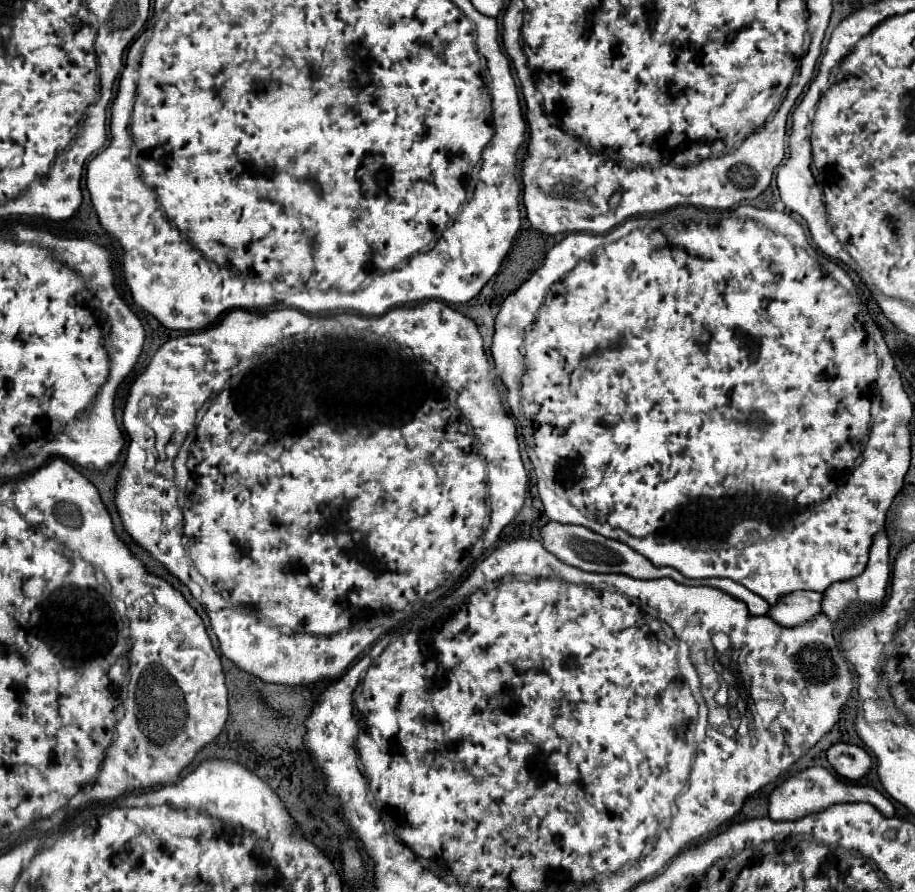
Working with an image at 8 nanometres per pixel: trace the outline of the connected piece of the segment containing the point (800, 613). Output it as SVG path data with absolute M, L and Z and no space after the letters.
M815 591L791 593L771 607L769 617L783 627L799 627L821 613L821 601L823 593Z

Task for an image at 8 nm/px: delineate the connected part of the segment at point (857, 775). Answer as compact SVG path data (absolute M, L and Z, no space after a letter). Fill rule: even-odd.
M849 743L831 745L827 751L827 759L833 765L833 769L849 781L863 779L873 765L869 753L863 747L849 745Z

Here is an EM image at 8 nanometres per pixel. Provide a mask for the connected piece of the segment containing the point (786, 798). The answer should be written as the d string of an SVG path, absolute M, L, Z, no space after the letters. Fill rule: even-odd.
M811 767L805 769L793 777L789 777L785 783L781 783L773 793L771 793L771 801L769 801L769 817L773 821L797 821L805 815L813 815L817 811L823 811L835 803L855 803L855 801L863 801L863 803L871 803L873 807L877 807L885 817L893 817L895 815L895 807L893 803L881 795L877 789L873 787L863 787L857 783L849 783L845 779L839 779L837 775L829 773L823 767Z

